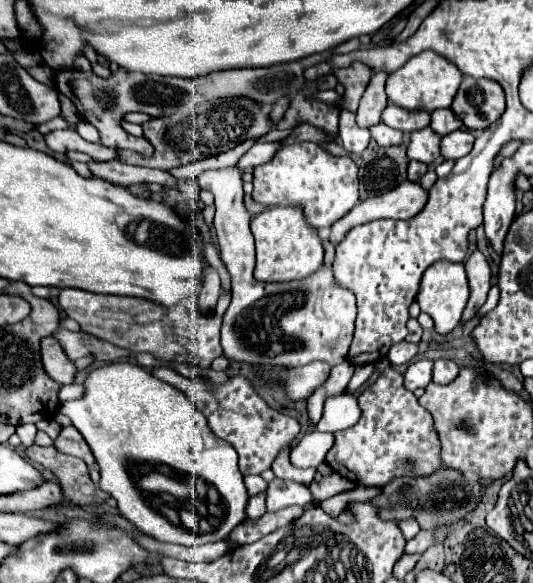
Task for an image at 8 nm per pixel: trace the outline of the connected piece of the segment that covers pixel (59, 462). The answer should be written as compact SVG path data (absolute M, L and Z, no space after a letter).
M30 446L30 448L26 448L26 456L32 462L36 462L56 474L56 478L60 480L62 492L68 500L66 506L102 504L110 498L104 490L96 488L96 484L90 480L88 466L82 460L62 454L54 446L48 446L48 448Z

